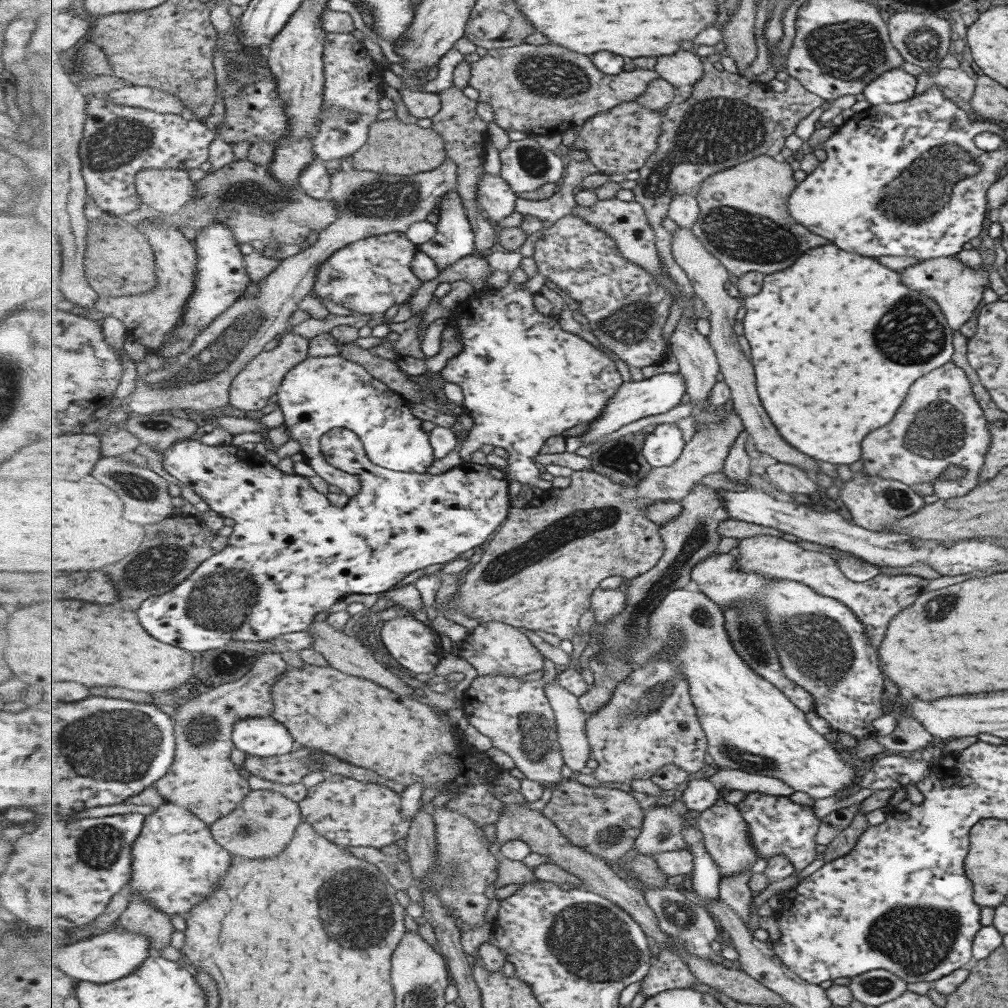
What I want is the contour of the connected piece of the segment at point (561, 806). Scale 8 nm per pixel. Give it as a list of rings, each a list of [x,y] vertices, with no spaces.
[[[573,778],[563,780],[552,788],[551,799],[543,812],[546,818],[561,828],[569,841],[599,855],[605,861],[617,862],[629,856],[644,830],[645,811],[626,787],[590,787]]]

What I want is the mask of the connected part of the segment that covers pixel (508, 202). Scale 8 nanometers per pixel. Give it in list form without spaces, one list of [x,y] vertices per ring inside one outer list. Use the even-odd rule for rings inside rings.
[[[485,172],[479,179],[479,201],[494,224],[516,212],[516,201],[519,196],[505,178]]]

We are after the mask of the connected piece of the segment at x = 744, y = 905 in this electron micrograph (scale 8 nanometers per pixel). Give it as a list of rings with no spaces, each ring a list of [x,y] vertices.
[[[753,870],[741,871],[739,875],[729,875],[722,877],[720,882],[720,898],[730,907],[739,913],[739,917],[743,917],[745,925],[750,926],[751,920],[751,902],[753,902],[753,889],[749,886],[749,880],[753,876]]]

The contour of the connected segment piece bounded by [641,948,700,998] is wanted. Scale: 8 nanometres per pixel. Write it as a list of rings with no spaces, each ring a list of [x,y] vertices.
[[[658,949],[659,954],[654,960],[649,974],[643,979],[641,990],[648,998],[657,996],[660,992],[677,988],[691,988],[699,984],[699,977],[689,969],[689,965],[681,953],[676,950]]]

